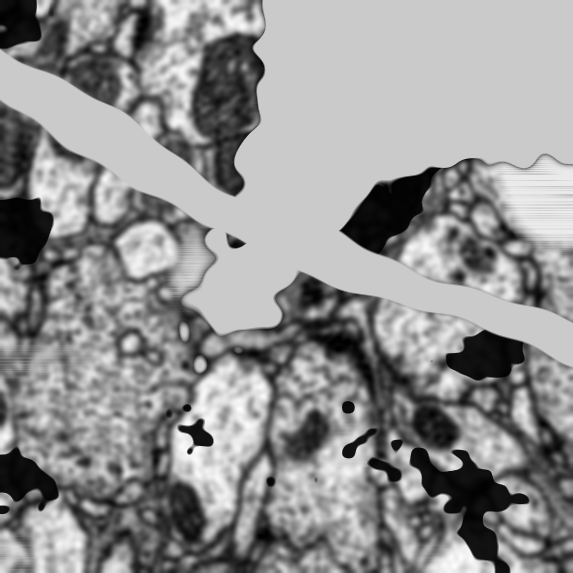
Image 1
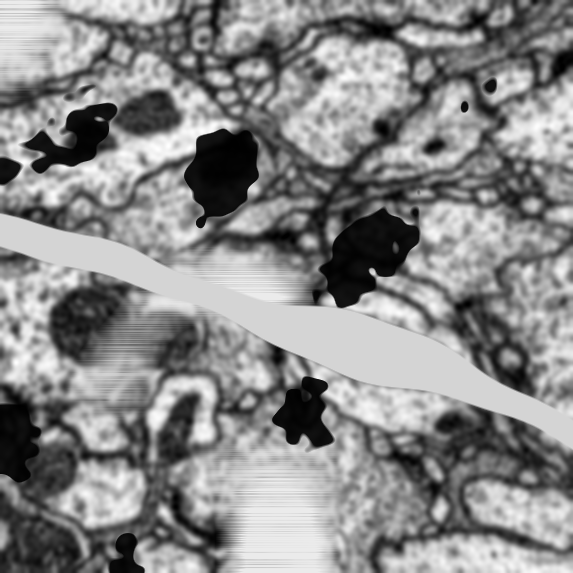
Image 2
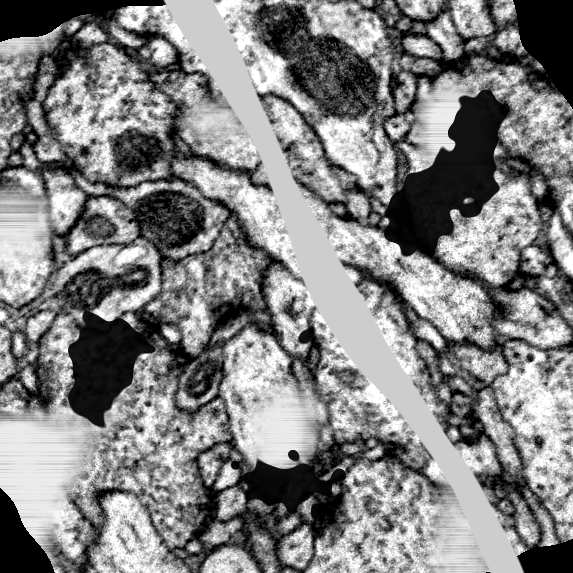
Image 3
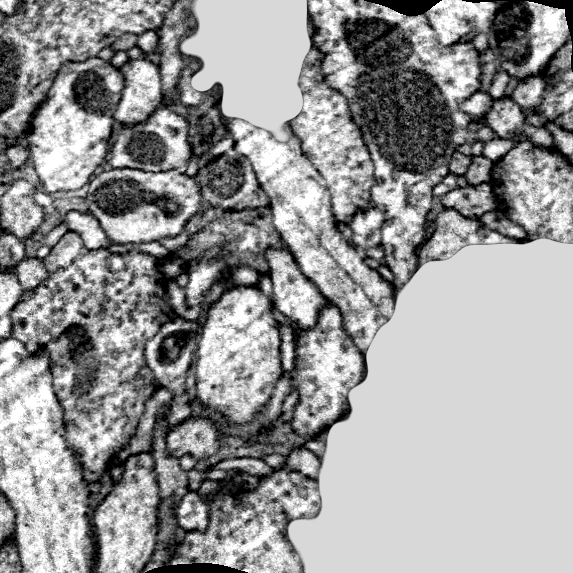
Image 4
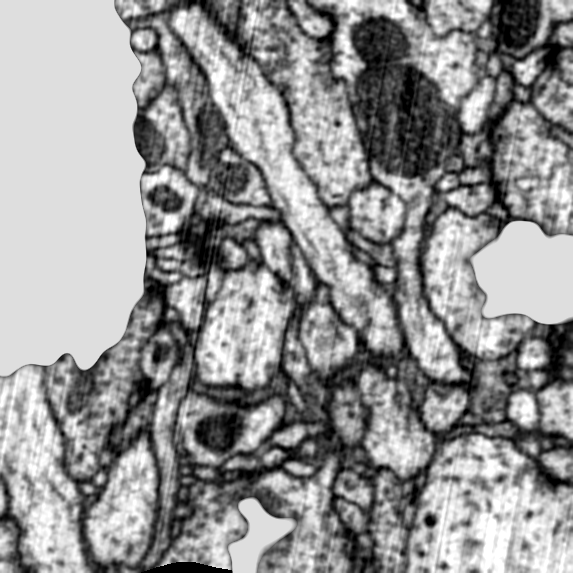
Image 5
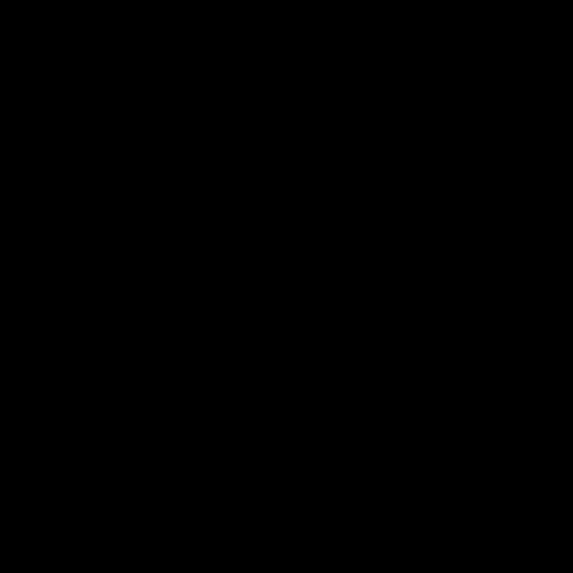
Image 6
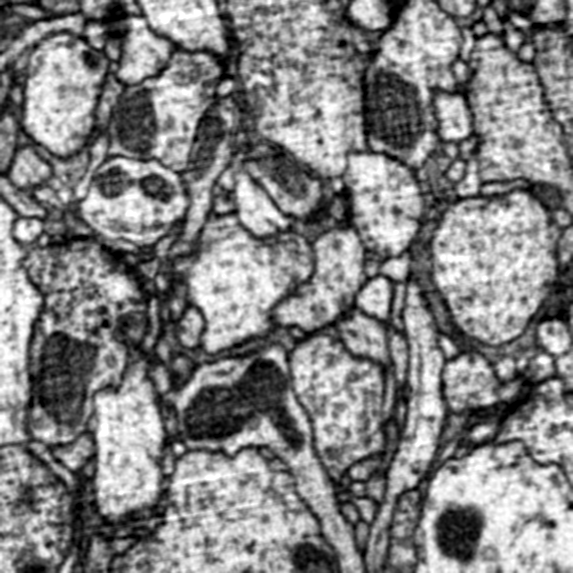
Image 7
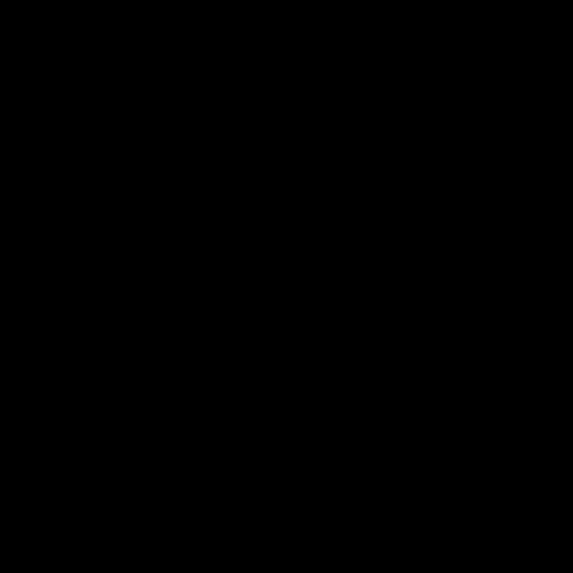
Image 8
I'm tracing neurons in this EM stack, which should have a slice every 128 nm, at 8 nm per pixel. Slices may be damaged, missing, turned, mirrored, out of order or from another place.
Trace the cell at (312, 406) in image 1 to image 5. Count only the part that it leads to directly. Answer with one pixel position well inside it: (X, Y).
(330, 345)

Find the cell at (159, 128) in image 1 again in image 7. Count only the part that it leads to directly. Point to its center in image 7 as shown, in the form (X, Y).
(144, 54)

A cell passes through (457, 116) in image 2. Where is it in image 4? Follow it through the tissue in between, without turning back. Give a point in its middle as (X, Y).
(302, 212)

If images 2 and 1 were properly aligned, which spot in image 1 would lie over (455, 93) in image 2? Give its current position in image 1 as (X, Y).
(477, 427)

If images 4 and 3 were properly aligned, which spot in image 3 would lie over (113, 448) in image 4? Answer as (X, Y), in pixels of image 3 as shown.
(184, 513)

